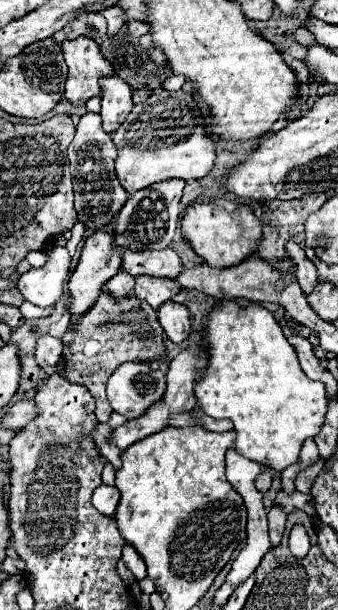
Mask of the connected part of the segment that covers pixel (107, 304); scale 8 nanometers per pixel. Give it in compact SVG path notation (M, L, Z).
M101 292L99 300L77 320L77 326L69 328L63 336L63 356L57 372L69 382L83 384L95 398L95 416L99 422L107 422L111 416L111 406L105 396L105 386L113 370L127 360L147 360L147 362L169 362L165 348L165 334L157 320L157 312L137 296L115 298L109 292Z

